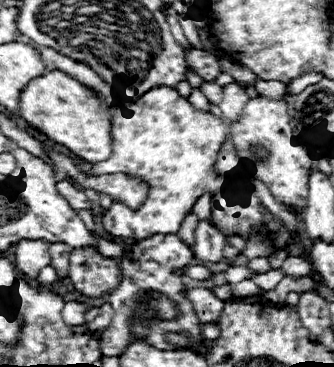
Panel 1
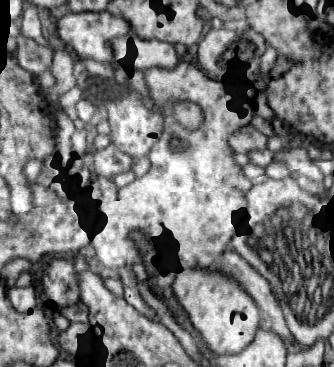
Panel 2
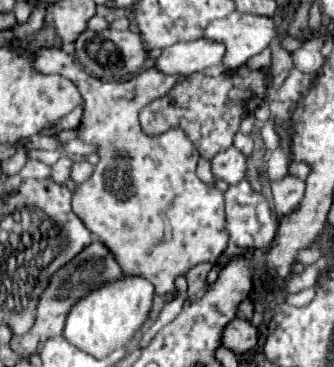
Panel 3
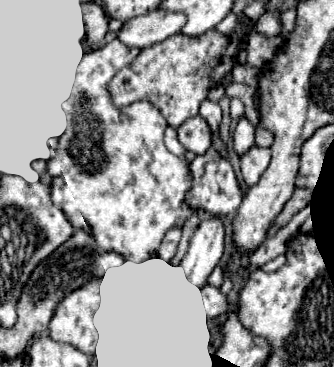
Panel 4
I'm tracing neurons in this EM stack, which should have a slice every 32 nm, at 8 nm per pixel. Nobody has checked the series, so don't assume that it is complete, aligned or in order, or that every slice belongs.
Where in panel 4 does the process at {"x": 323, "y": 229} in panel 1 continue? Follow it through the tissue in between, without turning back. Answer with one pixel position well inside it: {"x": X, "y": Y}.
{"x": 150, "y": 30}

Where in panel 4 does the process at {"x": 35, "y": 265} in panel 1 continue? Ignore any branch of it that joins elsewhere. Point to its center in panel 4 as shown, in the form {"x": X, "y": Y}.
{"x": 209, "y": 302}

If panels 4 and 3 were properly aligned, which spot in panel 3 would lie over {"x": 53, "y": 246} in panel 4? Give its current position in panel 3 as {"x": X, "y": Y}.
{"x": 70, "y": 252}

